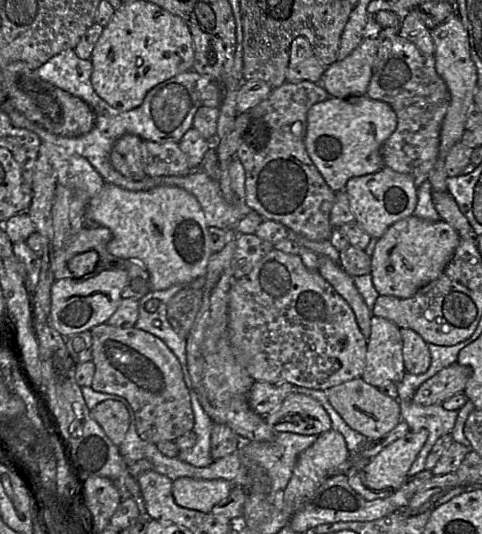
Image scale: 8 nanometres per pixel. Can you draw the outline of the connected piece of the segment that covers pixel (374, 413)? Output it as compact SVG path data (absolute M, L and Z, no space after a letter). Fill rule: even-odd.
M361 378L349 380L324 391L330 405L346 424L366 439L381 438L402 421L399 400L382 394L377 387Z

